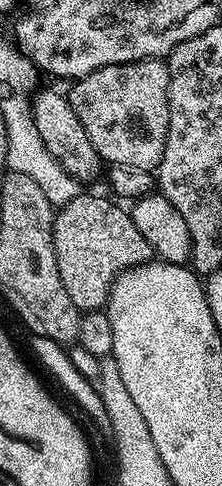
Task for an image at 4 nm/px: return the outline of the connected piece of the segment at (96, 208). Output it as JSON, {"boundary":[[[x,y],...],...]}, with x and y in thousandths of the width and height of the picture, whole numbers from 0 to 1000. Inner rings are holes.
{"boundary":[[[351,401],[320,418],[270,424],[239,451],[239,506],[266,574],[284,574],[284,599],[320,607],[320,623],[365,644],[468,638],[536,564],[653,543],[694,527],[662,492],[626,484],[595,436],[559,420],[477,405]]]}

